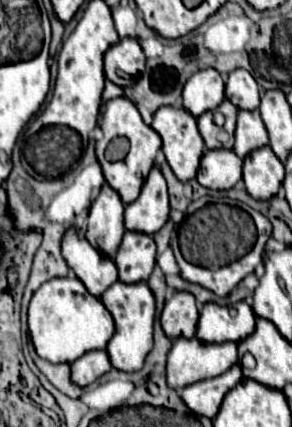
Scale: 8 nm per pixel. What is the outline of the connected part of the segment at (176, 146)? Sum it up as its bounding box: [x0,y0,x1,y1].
[152,107,204,181]

